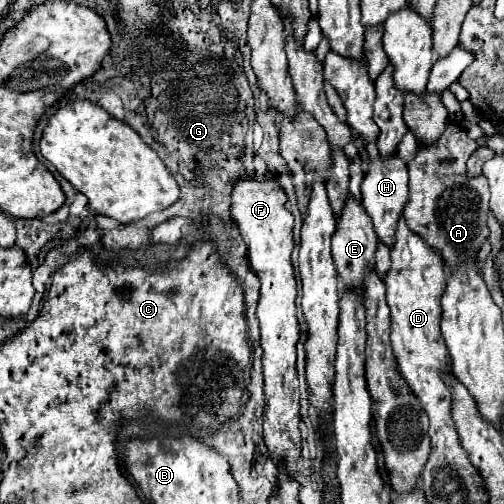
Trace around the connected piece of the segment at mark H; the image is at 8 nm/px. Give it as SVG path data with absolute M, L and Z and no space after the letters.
M391 156L389 160L371 160L369 162L369 172L361 184L363 192L363 208L371 216L375 232L383 244L389 248L395 244L395 230L397 230L397 220L401 218L401 212L409 200L409 188L407 188L407 166L403 160L397 156Z

